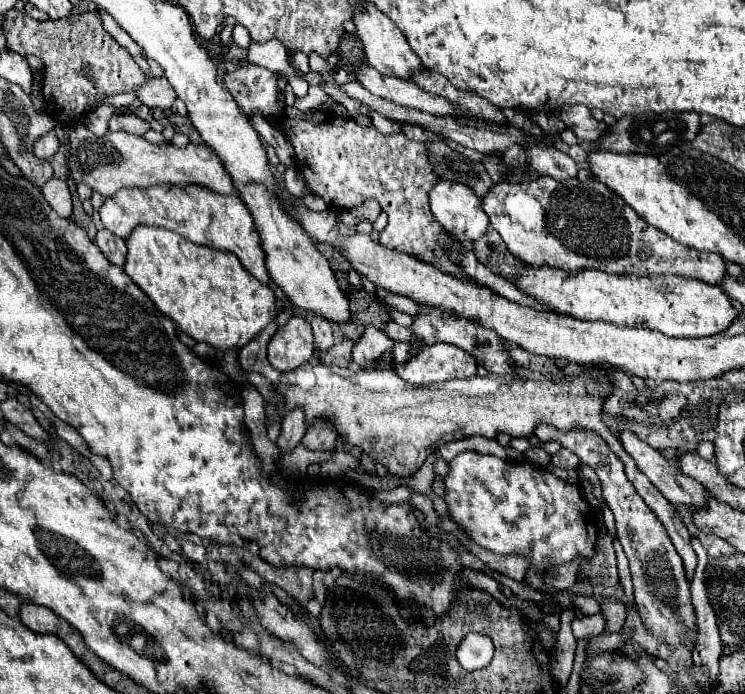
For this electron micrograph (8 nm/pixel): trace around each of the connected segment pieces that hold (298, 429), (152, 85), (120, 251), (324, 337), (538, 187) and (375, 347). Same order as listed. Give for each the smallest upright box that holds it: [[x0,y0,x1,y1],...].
[[277,408,307,452],[135,78,177,110],[95,230,125,266],[311,316,333,350],[483,178,727,286],[353,326,395,368]]

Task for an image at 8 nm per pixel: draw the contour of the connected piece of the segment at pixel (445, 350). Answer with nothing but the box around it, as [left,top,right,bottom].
[393,344,477,384]

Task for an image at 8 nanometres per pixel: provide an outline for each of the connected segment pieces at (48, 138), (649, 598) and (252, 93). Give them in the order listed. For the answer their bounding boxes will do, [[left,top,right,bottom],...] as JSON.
[[35,130,59,160],[535,424,697,646],[225,64,283,116]]

